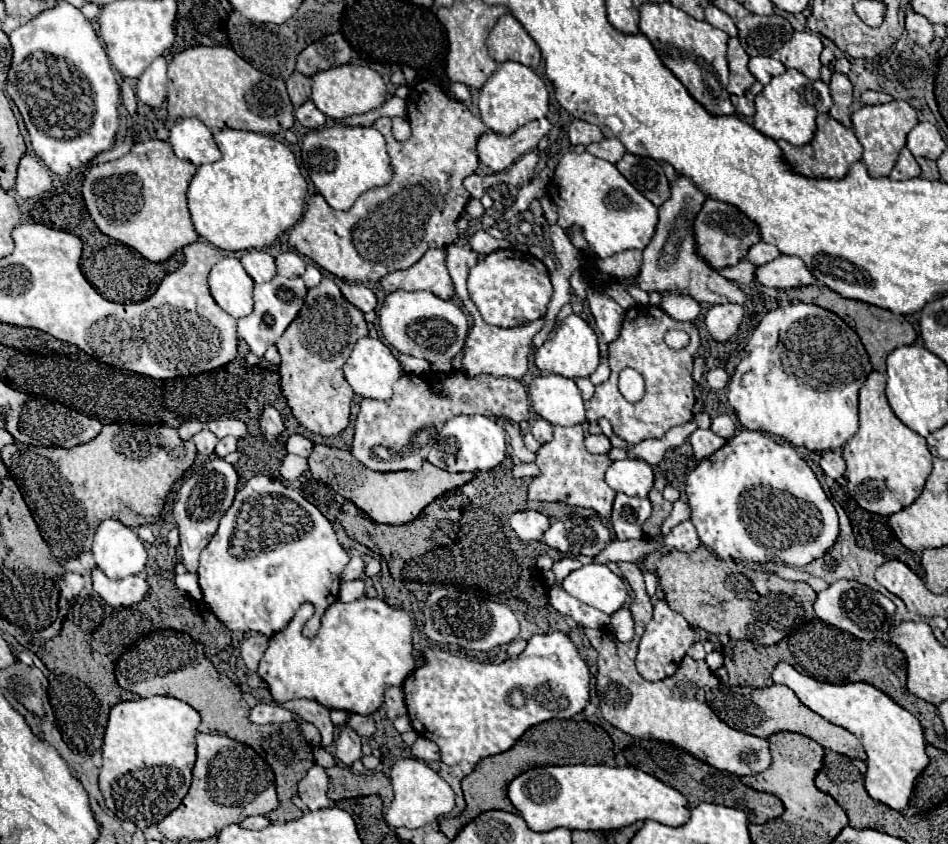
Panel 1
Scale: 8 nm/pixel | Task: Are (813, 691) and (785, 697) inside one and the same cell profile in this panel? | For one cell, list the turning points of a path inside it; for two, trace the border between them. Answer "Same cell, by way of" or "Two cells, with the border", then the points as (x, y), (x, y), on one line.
Two cells, with the border (775, 684), (788, 686), (809, 710), (813, 710), (813, 712), (822, 716), (825, 720), (852, 732), (861, 741), (865, 752)

